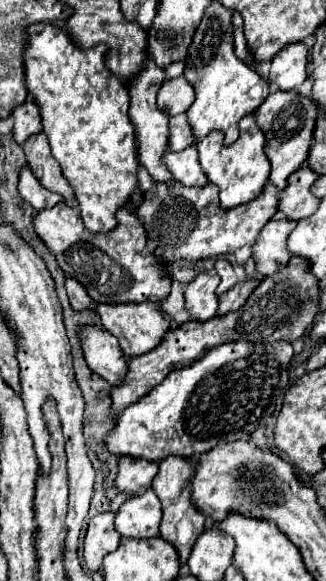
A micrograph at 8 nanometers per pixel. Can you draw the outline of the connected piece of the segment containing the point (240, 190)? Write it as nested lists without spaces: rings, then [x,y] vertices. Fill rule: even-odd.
[[[255,113],[245,115],[239,121],[239,127],[241,127],[241,135],[231,145],[223,143],[221,131],[211,131],[203,137],[203,141],[197,143],[199,163],[205,171],[205,175],[209,177],[209,181],[219,187],[219,197],[221,197],[223,209],[231,209],[231,207],[237,207],[237,205],[243,205],[243,203],[255,199],[261,193],[263,185],[269,181],[269,161],[263,151],[265,133],[259,129],[257,121],[255,121]]]

